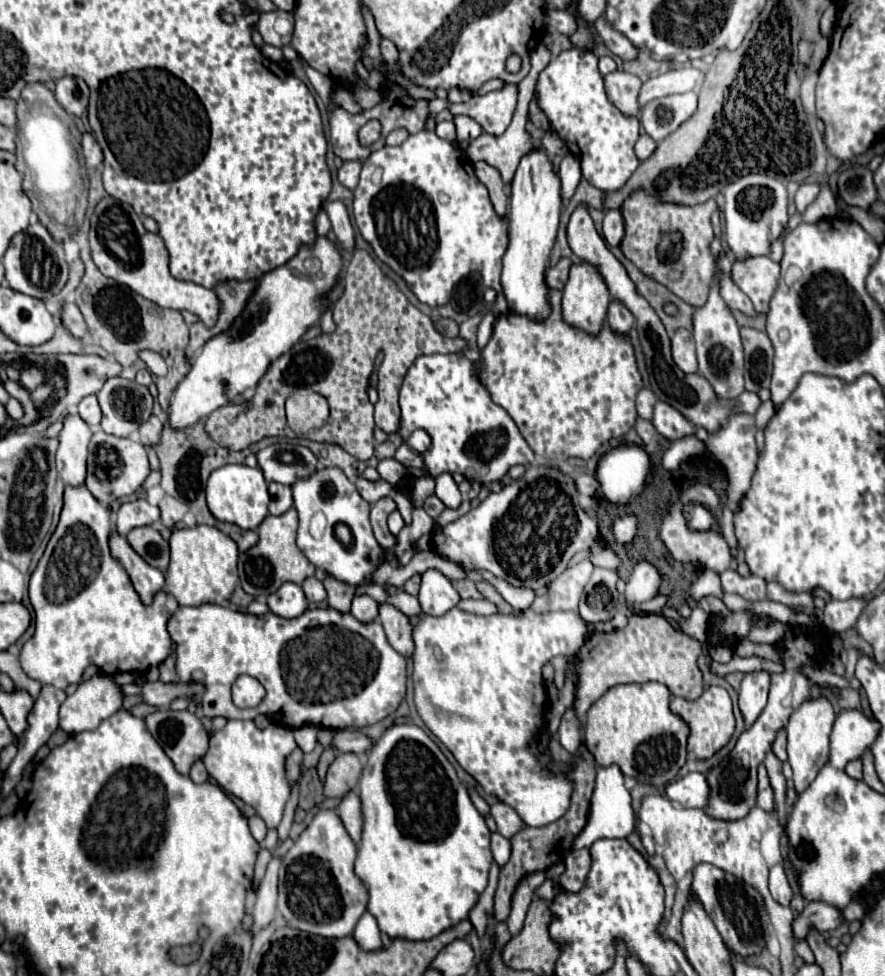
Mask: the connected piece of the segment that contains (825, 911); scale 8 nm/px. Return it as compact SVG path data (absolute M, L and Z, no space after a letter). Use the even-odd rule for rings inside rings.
M823 901L807 903L803 913L793 921L793 933L795 937L805 939L809 927L815 927L819 931L833 931L841 925L841 909L835 909L833 905L823 905Z

